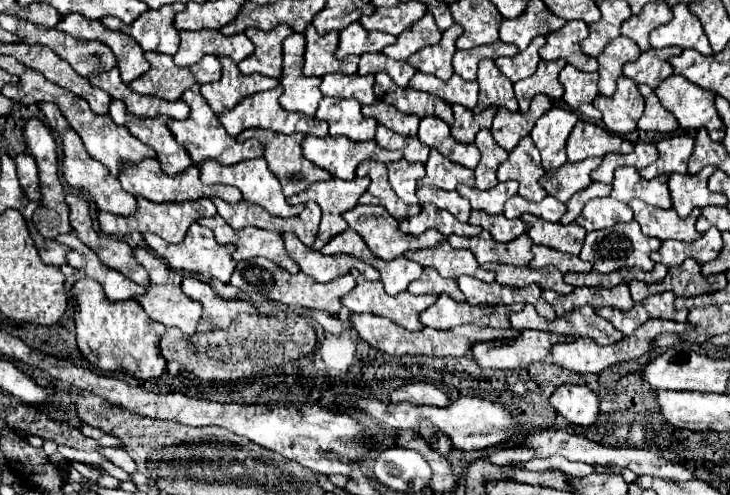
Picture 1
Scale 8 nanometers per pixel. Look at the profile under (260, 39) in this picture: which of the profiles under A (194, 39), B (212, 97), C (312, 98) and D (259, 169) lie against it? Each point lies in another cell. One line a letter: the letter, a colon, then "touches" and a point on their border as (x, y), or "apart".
A: touches (252, 51)
B: touches (256, 72)
C: touches (282, 54)
D: apart

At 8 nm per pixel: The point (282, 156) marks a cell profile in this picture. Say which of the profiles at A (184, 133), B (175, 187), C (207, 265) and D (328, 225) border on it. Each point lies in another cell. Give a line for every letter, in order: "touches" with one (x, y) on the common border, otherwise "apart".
A: touches (254, 138)
B: apart
C: apart
D: touches (310, 185)

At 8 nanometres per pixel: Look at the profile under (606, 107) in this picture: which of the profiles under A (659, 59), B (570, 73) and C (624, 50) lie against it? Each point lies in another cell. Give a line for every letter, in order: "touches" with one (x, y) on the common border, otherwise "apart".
A: touches (630, 79)
B: touches (597, 108)
C: touches (614, 91)

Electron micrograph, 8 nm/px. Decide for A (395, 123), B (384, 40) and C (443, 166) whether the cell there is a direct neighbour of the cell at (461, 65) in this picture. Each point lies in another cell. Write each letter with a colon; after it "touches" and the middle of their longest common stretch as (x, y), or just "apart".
A: apart
B: apart
C: apart

